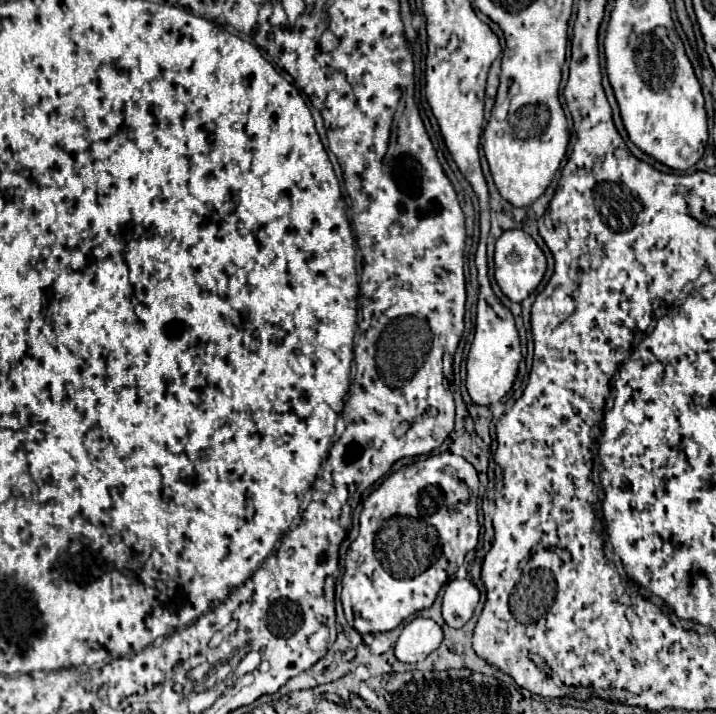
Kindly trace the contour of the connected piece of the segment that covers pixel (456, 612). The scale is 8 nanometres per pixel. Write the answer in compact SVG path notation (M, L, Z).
M466 578L466 580L450 580L444 590L444 604L442 604L442 616L452 628L464 626L478 606L480 592L478 588Z

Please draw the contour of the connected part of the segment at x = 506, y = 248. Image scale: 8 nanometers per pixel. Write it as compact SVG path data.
M506 230L498 240L496 240L496 252L494 252L494 278L500 286L500 290L512 300L512 302L522 302L530 292L536 290L536 286L542 282L544 272L546 272L546 256L540 250L540 246L532 240L530 234L524 230Z

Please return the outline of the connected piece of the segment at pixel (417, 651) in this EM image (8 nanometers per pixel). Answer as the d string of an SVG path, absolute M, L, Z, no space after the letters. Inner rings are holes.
M414 618L408 622L396 642L396 656L406 664L416 664L434 652L444 640L442 626L432 618Z

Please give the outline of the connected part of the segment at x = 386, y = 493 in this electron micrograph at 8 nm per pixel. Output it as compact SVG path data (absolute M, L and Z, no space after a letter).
M452 452L432 454L390 474L366 498L360 514L360 534L346 554L340 600L347 622L360 634L388 632L412 614L430 608L444 582L448 582L450 572L456 572L464 556L476 548L479 534L478 474L462 456Z

